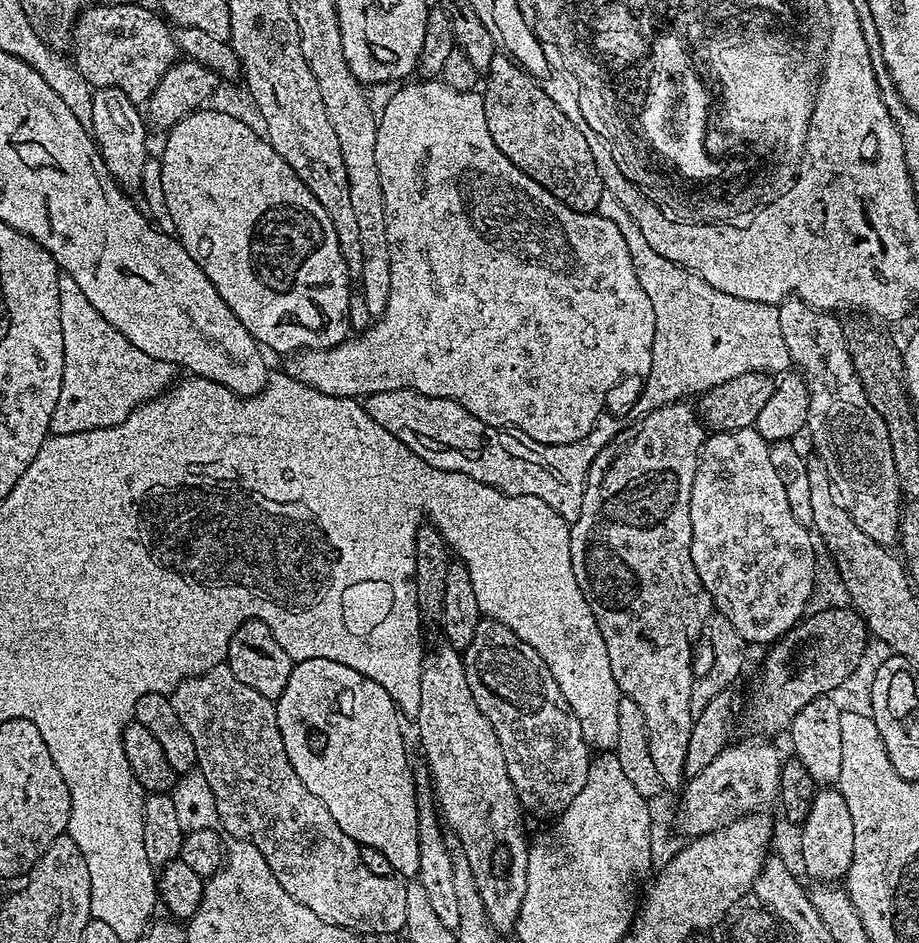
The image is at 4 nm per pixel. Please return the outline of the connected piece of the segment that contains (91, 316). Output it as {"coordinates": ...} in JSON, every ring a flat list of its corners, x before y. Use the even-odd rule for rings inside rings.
{"coordinates":[[63,274,58,278,58,306,64,343,64,377,60,387,60,397,52,415,51,431,61,436,120,424,136,409,137,404,145,404,157,395,157,360,150,354,138,350,138,346,131,344,113,324,106,322,106,318,102,318,102,314,98,314,98,310,90,306,86,294,82,294,82,290,78,288,78,282]]}

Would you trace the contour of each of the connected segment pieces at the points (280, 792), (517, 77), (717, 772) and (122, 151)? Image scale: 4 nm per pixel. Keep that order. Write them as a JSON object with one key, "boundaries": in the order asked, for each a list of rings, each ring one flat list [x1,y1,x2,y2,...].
{"boundaries":[[[227,663,214,666,201,676,189,676,187,680,180,681,175,688,171,689,170,703,174,706,180,724,186,726,186,734,190,734,190,738,194,742,199,775,210,784,210,790,213,791,216,803,215,819,229,832,227,835,233,840,250,842,254,846,258,846,258,854,262,854,266,866,270,866,270,874,274,874,274,878,278,878,278,886,282,886,282,890,286,890,286,894,290,894,290,898,294,898,294,902,306,906,306,910,314,910,314,914,324,912,324,916,336,916,336,912,340,912,340,908,332,908,332,900,336,900,336,904,344,904,344,900,348,900,348,892,360,892,360,876,356,876,356,868,352,868,352,864,344,864,344,860,340,860,340,856,352,856,352,846,356,841,344,833,342,826,338,826,338,822,334,822,334,818,330,818,330,810,326,810,326,806,322,806,322,802,318,802,318,798,314,798,314,794,310,794,310,790,306,790,306,786,302,786,302,778,298,778,298,774,294,774,294,766,290,766,282,742,275,703,262,694,258,694,258,690,246,686,246,682,238,682,236,675,228,669]],[[506,54,493,58,485,76,488,77,485,80,483,77,482,95,486,126,490,126,494,146,498,146,522,174,534,178,538,186,554,194,558,202,576,212,596,212,606,184,600,177,600,168,588,141,589,133,556,105,555,98,540,85,537,77,531,76]],[[768,738,744,740,741,744,729,743,702,770,702,774,687,777,683,785,684,797,678,800,678,828,695,838,713,832,725,822,741,816,763,813,777,803,780,795,780,765,782,755]],[[98,88,92,94,92,122,90,131,96,141,96,148,106,162,106,170,125,190,132,187,144,176,144,163,148,160,148,132,144,129,145,117,138,109,137,101,126,98,117,88]]]}

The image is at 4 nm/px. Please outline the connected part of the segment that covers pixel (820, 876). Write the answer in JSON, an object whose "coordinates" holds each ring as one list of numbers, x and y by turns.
{"coordinates":[[824,786,814,798,814,806,810,806,810,818,799,829,800,856,804,859,804,868,816,882,840,882,845,879,852,865,854,854,854,822,850,819,850,809,846,806,846,798,842,798,839,787]]}

